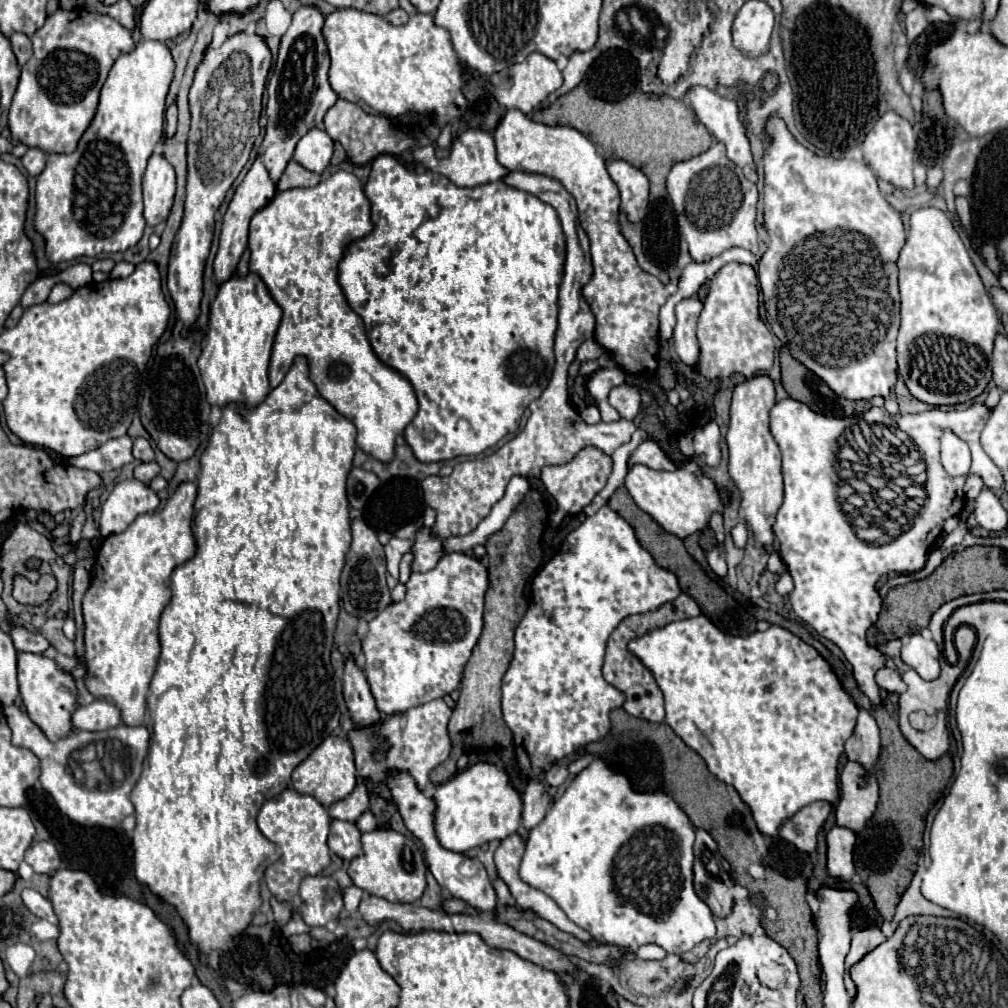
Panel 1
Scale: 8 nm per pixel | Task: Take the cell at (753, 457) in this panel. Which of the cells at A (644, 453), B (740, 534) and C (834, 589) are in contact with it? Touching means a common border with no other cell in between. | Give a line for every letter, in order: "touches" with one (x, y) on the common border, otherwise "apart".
A: apart
B: touches (746, 525)
C: touches (781, 471)

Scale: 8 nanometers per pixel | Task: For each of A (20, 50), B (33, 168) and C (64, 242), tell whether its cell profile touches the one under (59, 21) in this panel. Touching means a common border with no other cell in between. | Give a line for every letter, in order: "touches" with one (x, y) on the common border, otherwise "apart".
A: touches (32, 52)
B: touches (39, 148)
C: touches (96, 106)

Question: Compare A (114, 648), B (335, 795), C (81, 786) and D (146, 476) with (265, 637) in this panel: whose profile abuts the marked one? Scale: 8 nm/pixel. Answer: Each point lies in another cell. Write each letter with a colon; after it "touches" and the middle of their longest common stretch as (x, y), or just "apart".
A: touches (170, 600)
B: touches (308, 755)
C: touches (141, 770)
D: apart

